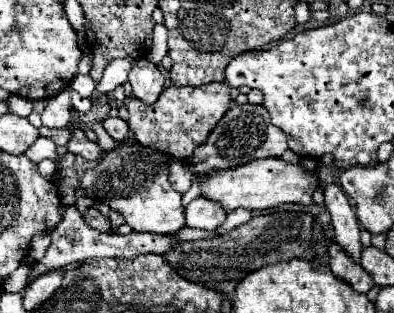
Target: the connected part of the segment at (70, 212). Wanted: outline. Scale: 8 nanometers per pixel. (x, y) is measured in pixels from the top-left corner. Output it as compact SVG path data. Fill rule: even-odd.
M67 206L65 210L65 218L63 222L51 232L51 246L47 250L47 254L33 266L31 270L31 278L45 274L47 270L57 270L61 266L67 266L71 262L83 262L89 258L103 258L103 256L117 256L117 258L133 258L133 256L141 256L141 254L167 254L169 250L173 250L177 246L177 238L171 234L153 234L153 232L131 232L129 236L121 236L121 234L101 234L101 232L93 232L93 228L89 228L83 220L81 214L75 206Z

